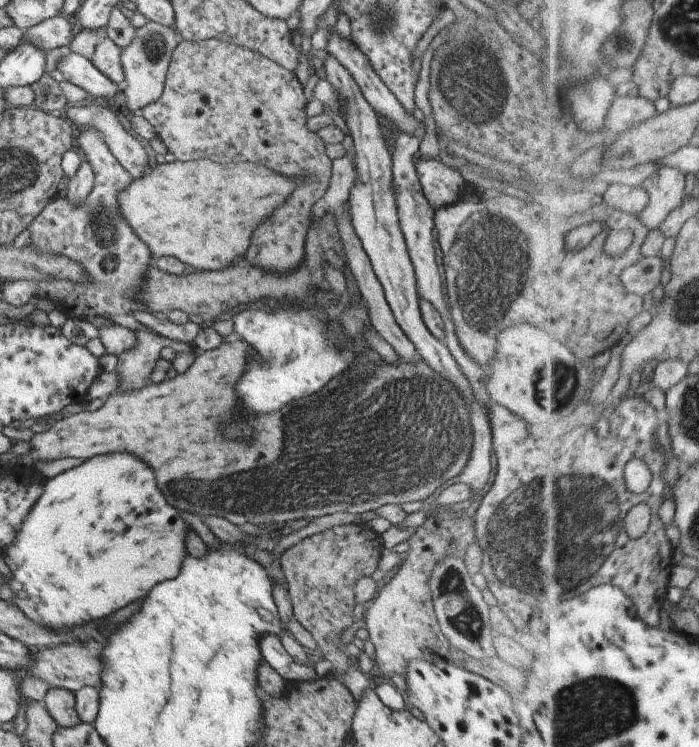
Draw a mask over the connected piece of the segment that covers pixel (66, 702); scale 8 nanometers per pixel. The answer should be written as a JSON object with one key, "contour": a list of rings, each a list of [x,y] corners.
{"contour":[[[52,687],[46,692],[42,704],[60,728],[74,728],[74,726],[82,724],[82,720],[75,710],[74,693],[72,691]]]}

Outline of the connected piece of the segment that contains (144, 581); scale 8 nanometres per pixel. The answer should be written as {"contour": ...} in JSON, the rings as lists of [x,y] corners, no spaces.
{"contour":[[[130,454],[98,456],[98,458],[92,458],[88,462],[84,461],[80,466],[48,478],[42,496],[36,500],[30,514],[20,524],[20,530],[16,531],[14,544],[10,544],[6,548],[5,563],[12,571],[12,578],[4,577],[4,584],[10,586],[10,590],[14,592],[14,598],[11,602],[14,602],[32,622],[38,622],[42,626],[50,626],[52,630],[68,630],[68,628],[84,626],[88,622],[106,618],[108,614],[112,614],[112,612],[116,612],[128,604],[136,602],[138,598],[142,598],[154,584],[168,580],[168,578],[174,578],[180,572],[180,564],[182,564],[182,556],[184,556],[184,534],[188,532],[186,530],[188,524],[182,518],[178,518],[176,510],[172,506],[168,506],[168,502],[164,500],[164,496],[160,492],[162,490],[158,490],[158,482],[154,480],[154,472],[142,460],[136,460]]]}

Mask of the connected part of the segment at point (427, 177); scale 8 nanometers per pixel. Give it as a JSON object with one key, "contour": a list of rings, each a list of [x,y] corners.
{"contour":[[[423,157],[414,162],[414,168],[423,193],[434,210],[462,200],[464,178],[456,170],[440,164],[434,157]]]}

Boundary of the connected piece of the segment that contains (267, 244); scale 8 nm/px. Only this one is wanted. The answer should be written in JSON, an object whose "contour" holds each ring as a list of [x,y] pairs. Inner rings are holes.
{"contour":[[[181,38],[168,67],[164,94],[141,110],[141,116],[154,126],[158,138],[178,161],[210,159],[210,162],[218,163],[252,162],[256,166],[270,166],[270,170],[302,182],[298,184],[294,194],[290,194],[286,204],[274,210],[270,218],[264,218],[264,222],[254,230],[252,244],[242,256],[266,272],[286,274],[302,264],[304,242],[311,225],[312,206],[324,196],[332,178],[333,160],[326,154],[325,143],[317,133],[306,127],[306,105],[304,85],[295,73],[255,50],[234,46],[234,43],[219,39],[190,42]]]}

